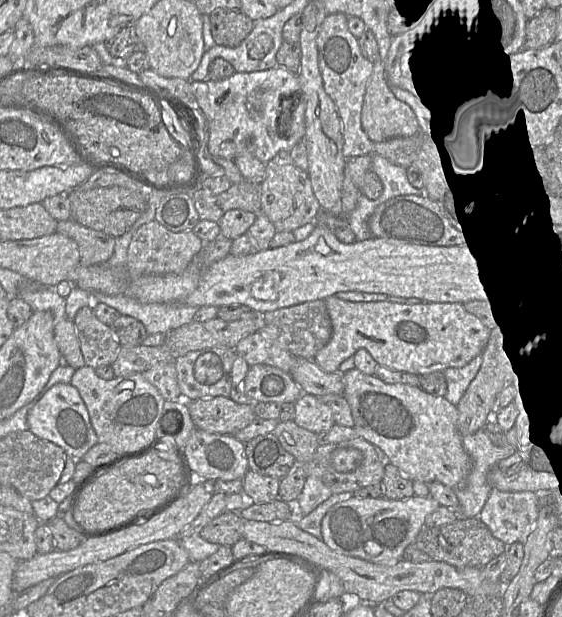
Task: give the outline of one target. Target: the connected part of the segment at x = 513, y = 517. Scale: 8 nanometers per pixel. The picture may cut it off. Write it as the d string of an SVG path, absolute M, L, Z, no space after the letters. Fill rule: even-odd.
M491 488L489 496L478 518L488 527L492 535L505 545L516 541L524 543L533 531L538 517L537 494L533 491L506 492Z

